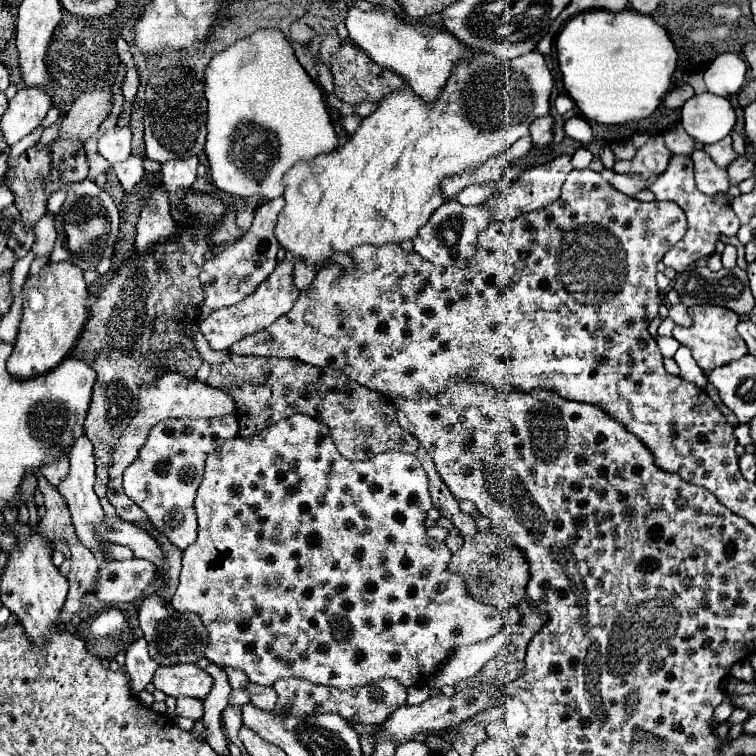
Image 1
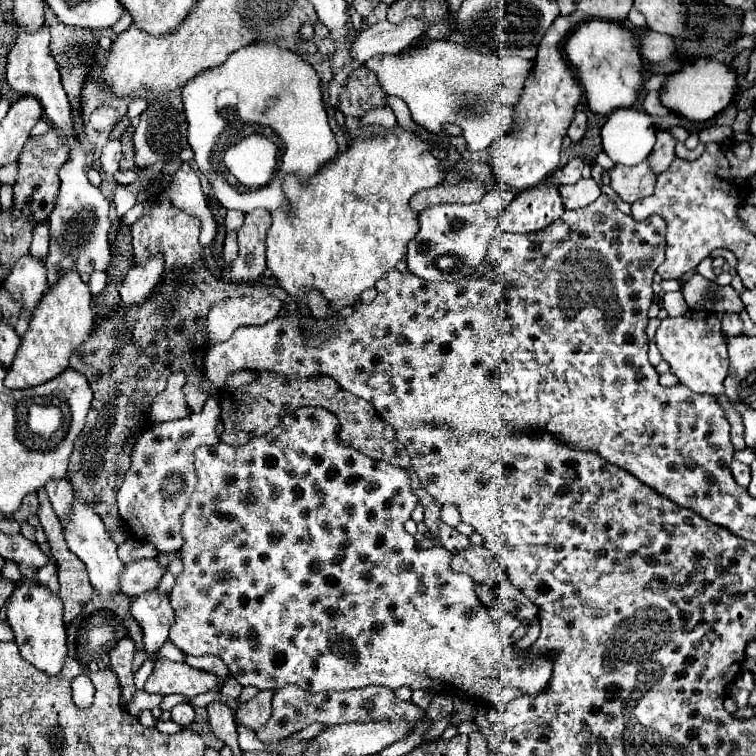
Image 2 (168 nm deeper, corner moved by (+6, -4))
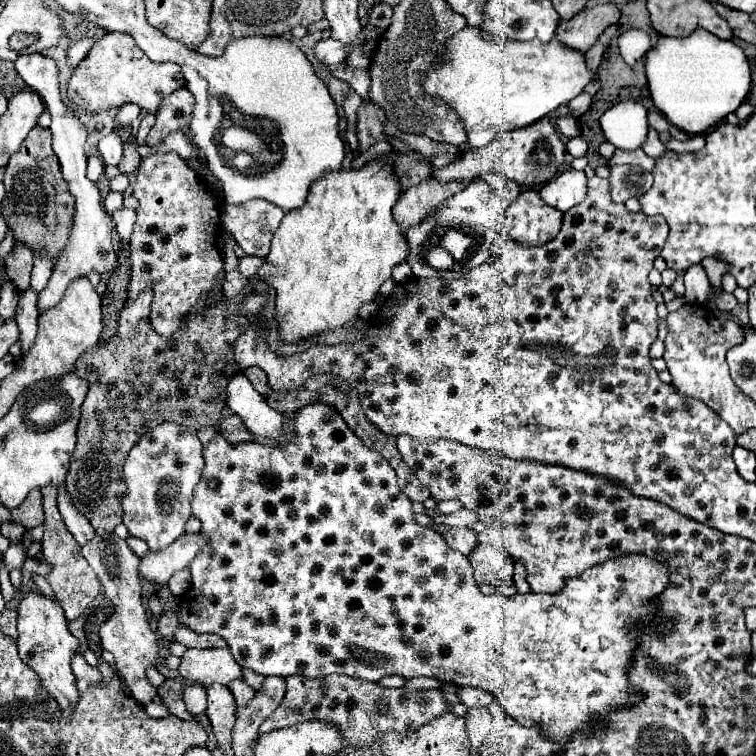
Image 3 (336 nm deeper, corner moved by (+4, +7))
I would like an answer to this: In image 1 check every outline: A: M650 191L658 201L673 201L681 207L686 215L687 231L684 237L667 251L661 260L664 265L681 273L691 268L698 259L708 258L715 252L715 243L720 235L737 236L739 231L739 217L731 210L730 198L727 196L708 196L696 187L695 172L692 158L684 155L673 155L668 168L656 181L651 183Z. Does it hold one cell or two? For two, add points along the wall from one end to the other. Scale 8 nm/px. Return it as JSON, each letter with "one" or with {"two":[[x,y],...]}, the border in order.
{"A":"one"}

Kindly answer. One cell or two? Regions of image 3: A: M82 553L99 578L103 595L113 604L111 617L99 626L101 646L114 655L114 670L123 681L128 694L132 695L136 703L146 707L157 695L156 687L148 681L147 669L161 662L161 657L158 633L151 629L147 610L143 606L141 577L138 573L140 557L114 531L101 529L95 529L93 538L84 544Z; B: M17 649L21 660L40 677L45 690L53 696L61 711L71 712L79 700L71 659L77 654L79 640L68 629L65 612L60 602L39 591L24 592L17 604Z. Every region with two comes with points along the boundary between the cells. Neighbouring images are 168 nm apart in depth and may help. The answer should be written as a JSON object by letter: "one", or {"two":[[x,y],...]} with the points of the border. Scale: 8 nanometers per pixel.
{"A":"one","B":"one"}

